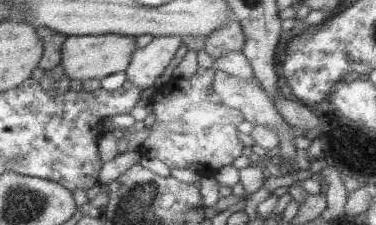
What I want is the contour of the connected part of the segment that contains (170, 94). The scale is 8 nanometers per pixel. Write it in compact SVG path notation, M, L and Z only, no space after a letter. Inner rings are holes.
M200 68L194 76L183 80L174 77L156 90L151 100L155 122L153 126L147 126L148 138L142 145L147 150L148 159L159 159L172 168L190 168L202 177L213 177L222 166L233 164L235 159L243 155L244 145L236 135L239 124L244 122L243 114L229 106L226 106L221 98L213 90L213 77L217 74L215 68Z

